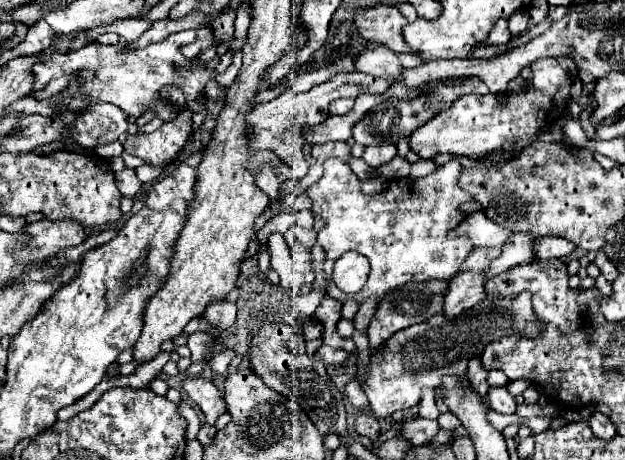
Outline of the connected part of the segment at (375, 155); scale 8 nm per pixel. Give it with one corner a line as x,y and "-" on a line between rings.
383,142
383,144
371,144
365,148
363,152
363,160
369,164
369,166
381,166
381,164
387,164
395,158
397,154
397,148
395,144
391,142

